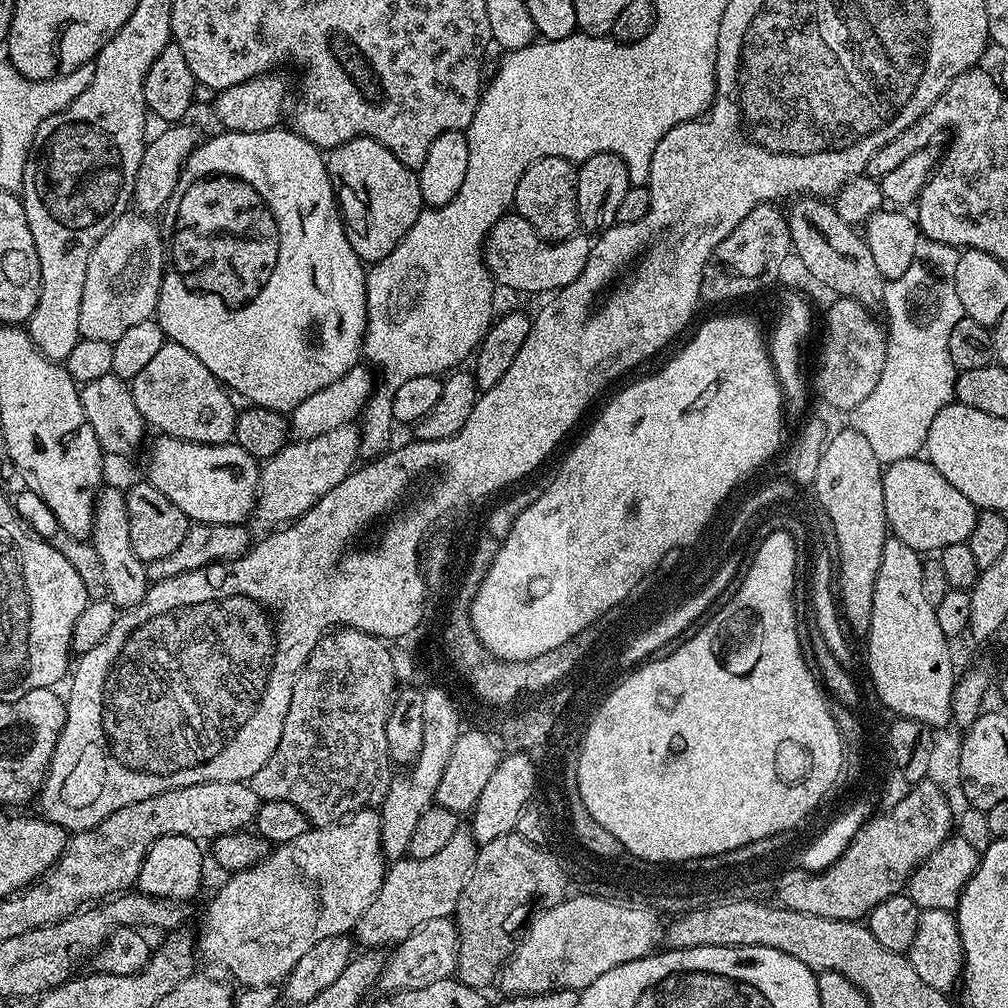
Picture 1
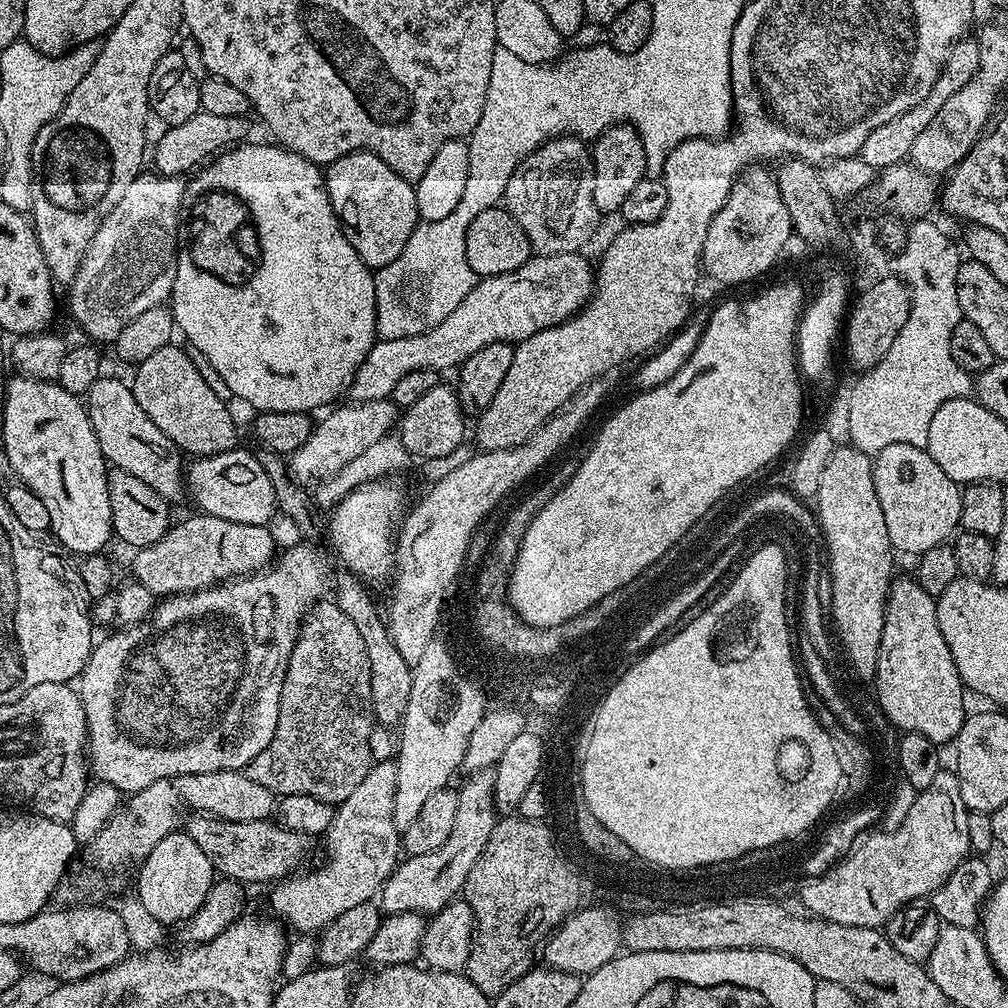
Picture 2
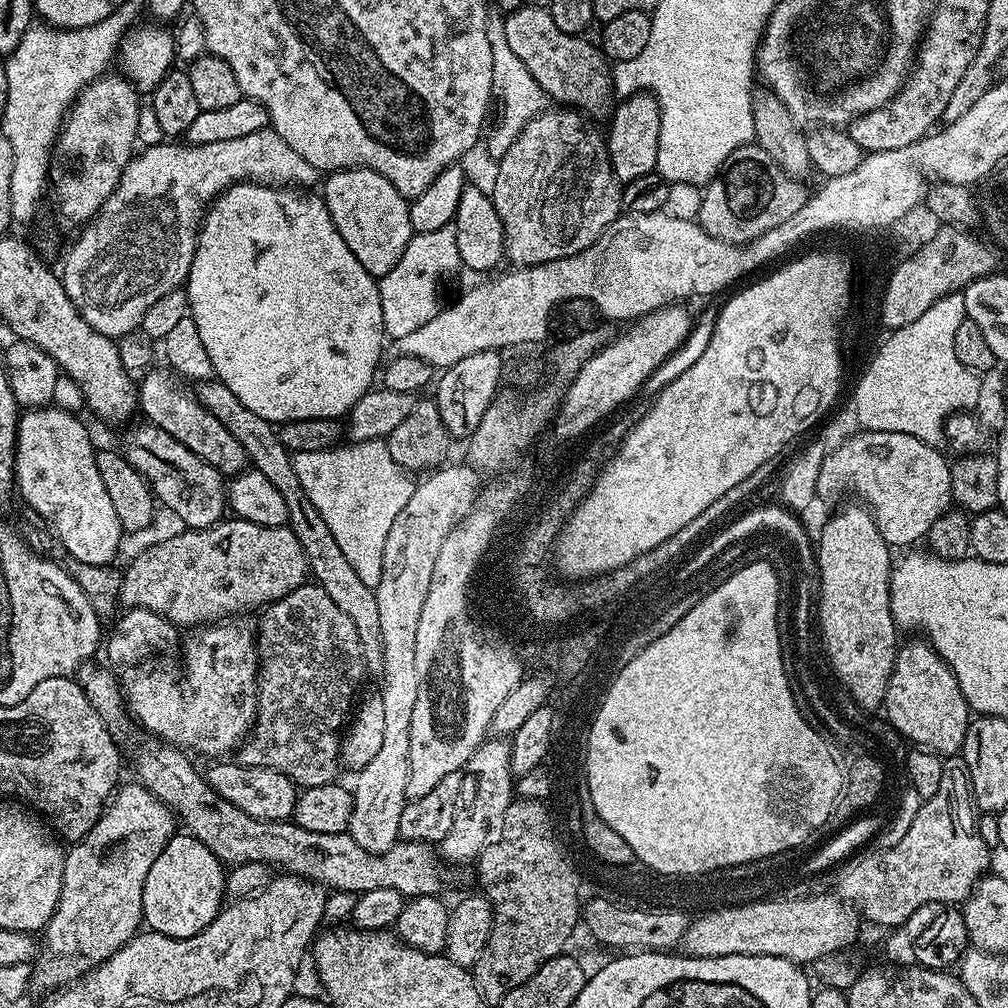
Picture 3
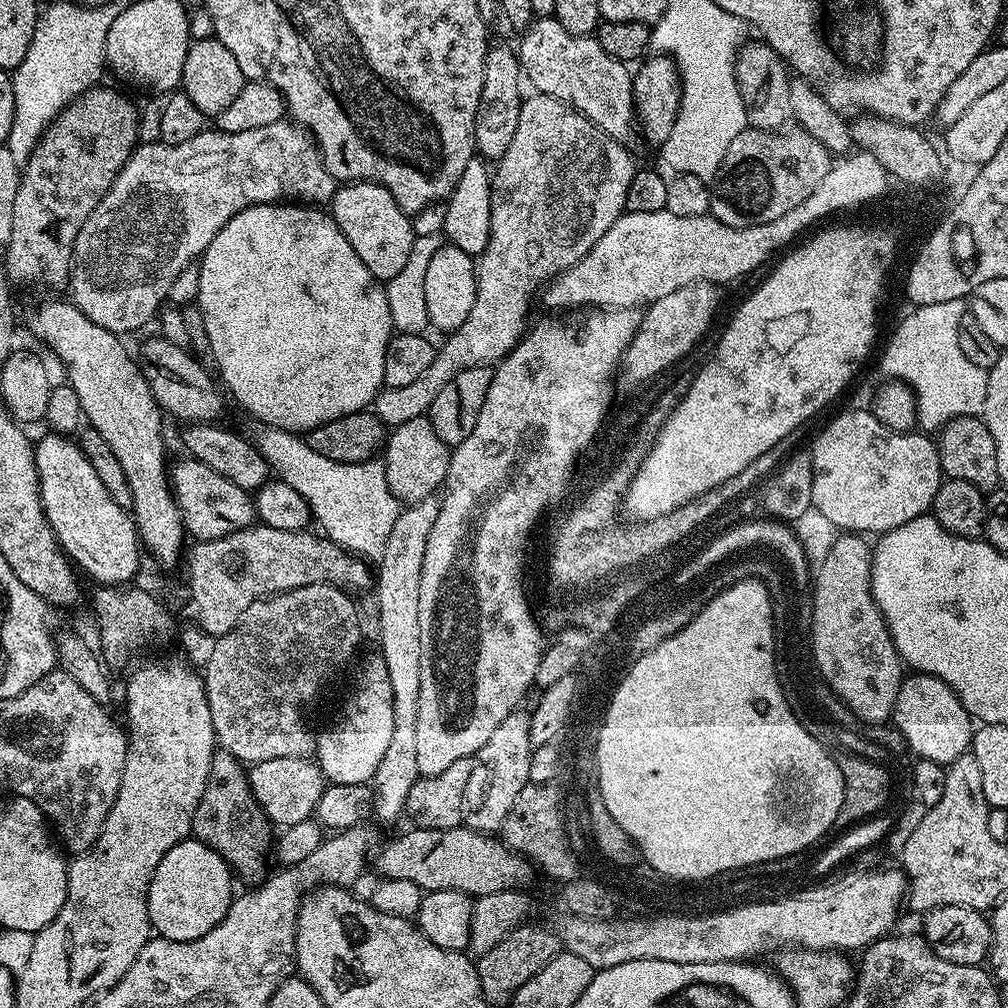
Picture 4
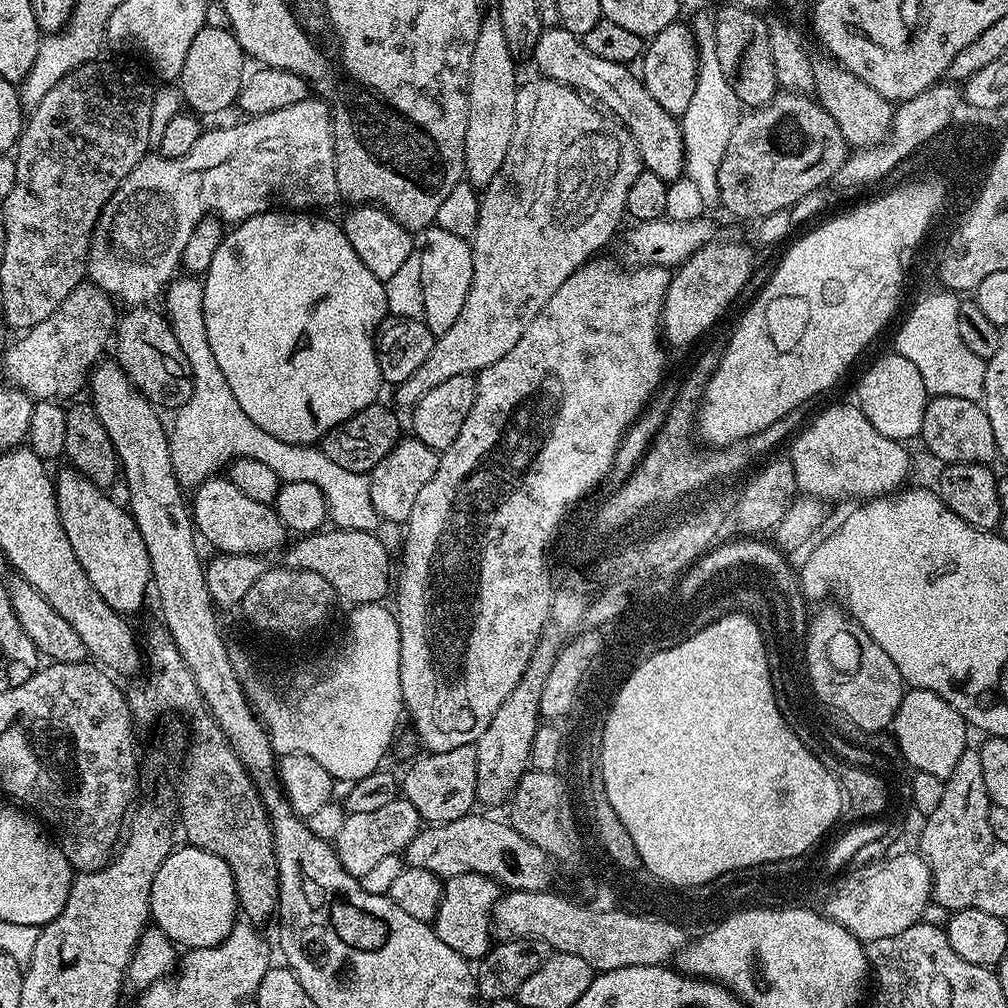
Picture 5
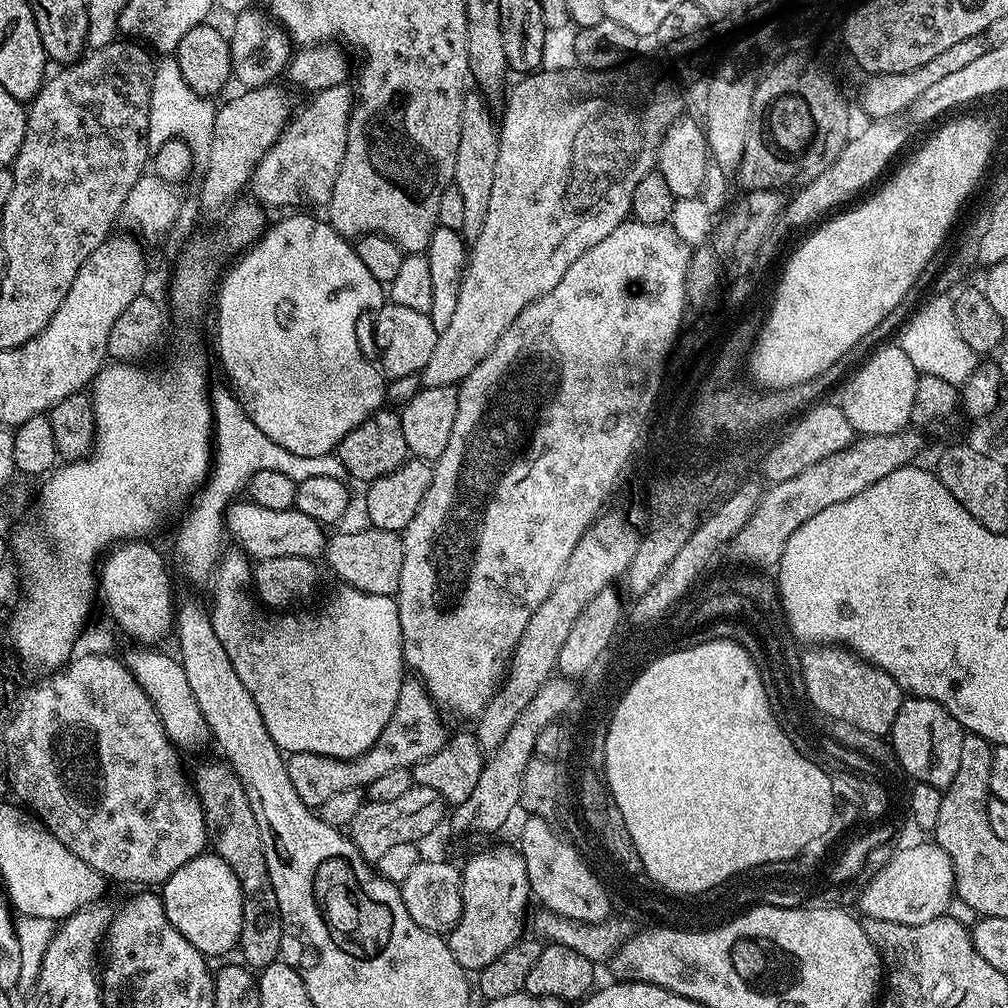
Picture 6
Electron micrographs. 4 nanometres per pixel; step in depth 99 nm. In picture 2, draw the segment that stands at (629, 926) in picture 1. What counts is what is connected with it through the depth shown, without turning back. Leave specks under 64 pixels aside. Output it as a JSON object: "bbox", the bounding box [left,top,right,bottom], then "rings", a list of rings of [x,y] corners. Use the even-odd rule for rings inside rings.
{"bbox":[542,906,622,974],"rings":[[[584,906],[560,923],[542,948],[542,960],[547,967],[563,972],[587,974],[597,972],[613,960],[622,948],[622,920],[608,906]]]}

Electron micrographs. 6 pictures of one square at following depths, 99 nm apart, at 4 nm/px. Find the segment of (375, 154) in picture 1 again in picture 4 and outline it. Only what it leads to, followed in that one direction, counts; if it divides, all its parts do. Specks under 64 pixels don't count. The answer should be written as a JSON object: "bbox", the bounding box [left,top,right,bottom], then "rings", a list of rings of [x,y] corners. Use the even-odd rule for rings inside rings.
{"bbox":[330,180,414,282],"rings":[[[369,180],[341,183],[330,201],[330,215],[334,218],[338,230],[346,234],[346,242],[354,246],[354,254],[362,258],[366,270],[370,270],[376,280],[386,282],[402,271],[402,265],[410,258],[414,233],[409,213],[402,211],[398,202],[394,202],[390,190],[386,190],[381,184],[371,184]]]}

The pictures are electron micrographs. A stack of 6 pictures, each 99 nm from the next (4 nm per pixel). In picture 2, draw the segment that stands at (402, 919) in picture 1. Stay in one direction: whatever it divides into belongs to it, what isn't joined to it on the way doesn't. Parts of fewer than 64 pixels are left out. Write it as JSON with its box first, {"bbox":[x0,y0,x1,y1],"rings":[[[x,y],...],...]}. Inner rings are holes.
{"bbox":[378,770,498,914],"rings":[[[476,770],[471,775],[464,785],[459,785],[458,810],[454,817],[454,830],[450,830],[450,838],[446,838],[446,842],[442,842],[438,850],[430,850],[430,854],[401,859],[395,870],[388,875],[388,881],[378,893],[378,903],[385,913],[435,914],[461,895],[470,870],[474,870],[474,862],[478,862],[486,842],[490,842],[490,834],[498,823],[493,773],[488,770]]]}

